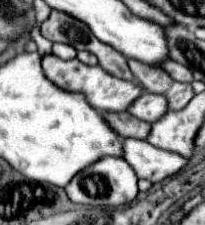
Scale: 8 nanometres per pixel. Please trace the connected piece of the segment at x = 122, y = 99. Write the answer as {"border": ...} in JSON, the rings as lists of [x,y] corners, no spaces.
{"border":[[[44,55],[42,57],[42,69],[44,69],[44,75],[60,89],[64,91],[70,91],[70,93],[82,93],[86,97],[86,101],[100,113],[106,113],[106,111],[126,111],[128,105],[140,97],[142,89],[132,83],[132,81],[122,81],[118,77],[112,77],[110,73],[106,73],[100,65],[96,67],[90,67],[90,65],[84,65],[80,63],[78,59],[70,59],[70,61],[64,61],[64,59],[58,59],[56,55]]]}

